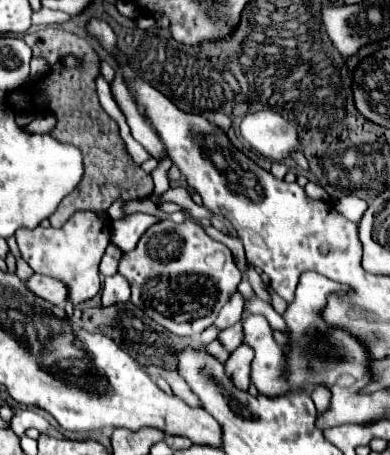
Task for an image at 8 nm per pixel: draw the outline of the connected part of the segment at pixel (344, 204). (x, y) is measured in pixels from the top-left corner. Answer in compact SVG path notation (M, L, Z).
M346 195L342 197L338 204L335 204L335 209L345 217L345 219L357 223L357 221L361 220L365 209L367 209L367 203L361 201L361 199L357 199L357 197L353 195Z

